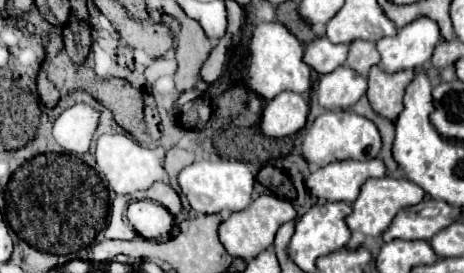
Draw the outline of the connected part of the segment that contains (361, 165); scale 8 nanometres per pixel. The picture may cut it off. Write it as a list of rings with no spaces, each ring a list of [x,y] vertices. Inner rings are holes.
[[[372,158],[372,160],[340,160],[340,162],[332,162],[324,168],[318,168],[316,172],[312,172],[308,176],[308,192],[312,196],[316,196],[320,202],[354,202],[360,194],[362,184],[368,178],[384,178],[386,176],[386,166],[380,158]]]

